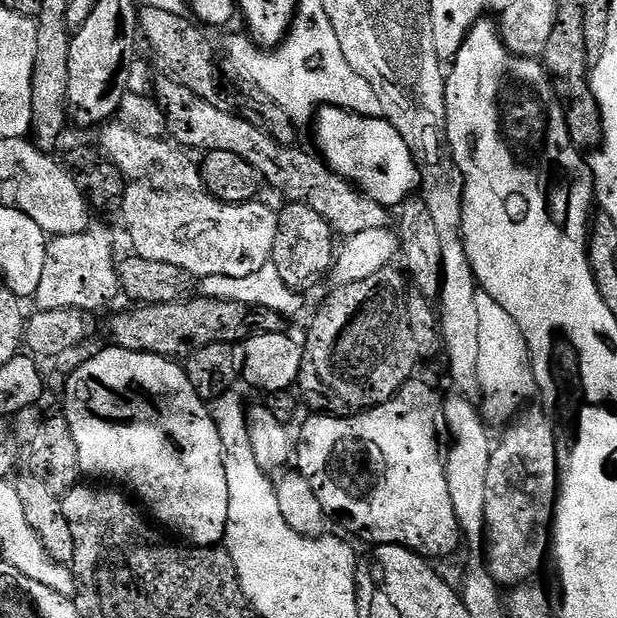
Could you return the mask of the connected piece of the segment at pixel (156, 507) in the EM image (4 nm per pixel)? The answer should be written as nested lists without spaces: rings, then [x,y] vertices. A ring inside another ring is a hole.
[[[109,348],[98,349],[66,379],[64,414],[78,448],[81,472],[94,477],[111,477],[119,481],[114,482],[119,486],[127,485],[122,487],[129,490],[152,517],[154,512],[153,520],[159,526],[167,525],[183,533],[191,546],[217,546],[221,542],[218,540],[227,536],[230,520],[222,433],[214,422],[213,412],[194,390],[185,368],[177,360],[158,357],[155,353],[139,353],[137,349]]]

